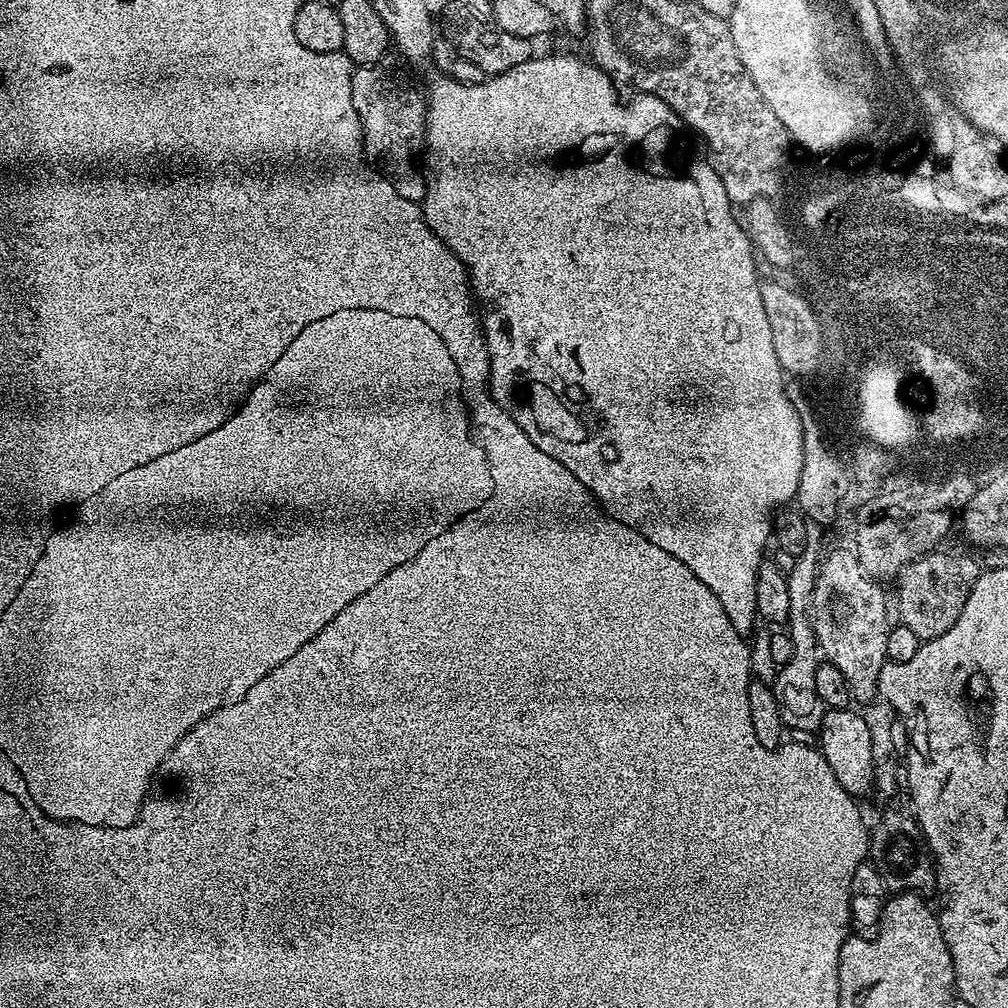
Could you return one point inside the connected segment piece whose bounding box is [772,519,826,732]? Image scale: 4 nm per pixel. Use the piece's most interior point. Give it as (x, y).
(800, 706)

